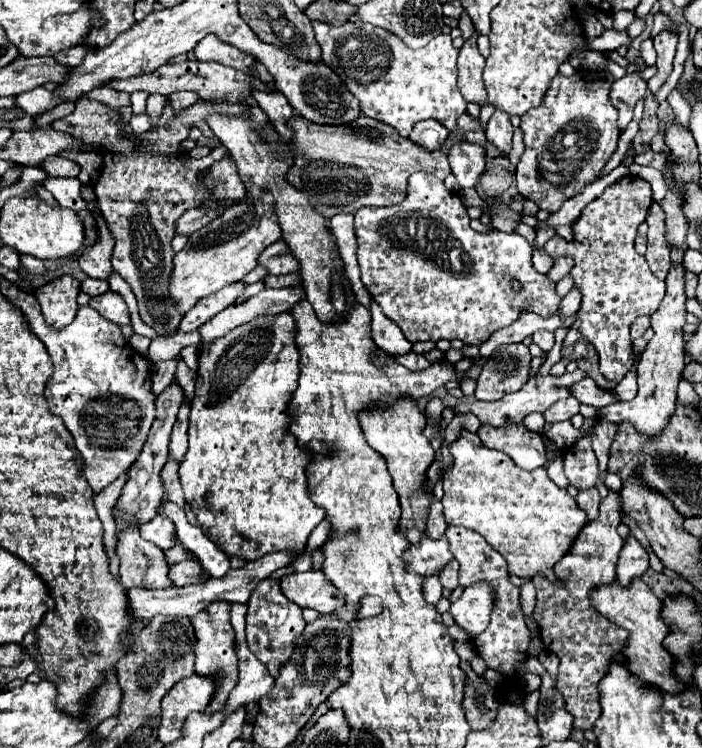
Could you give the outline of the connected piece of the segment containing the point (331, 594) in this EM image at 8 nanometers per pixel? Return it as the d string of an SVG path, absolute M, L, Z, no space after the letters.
M309 570L305 574L291 572L281 578L281 590L291 602L301 608L313 608L321 614L331 614L345 602L343 594L321 570Z

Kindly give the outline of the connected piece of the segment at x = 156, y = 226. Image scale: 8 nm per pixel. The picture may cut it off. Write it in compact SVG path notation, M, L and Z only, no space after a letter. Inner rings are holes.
M79 98L75 112L61 120L55 120L51 126L83 140L93 150L99 150L103 154L103 168L101 178L95 186L95 194L101 214L115 240L111 256L113 270L123 276L123 280L137 296L143 322L153 326L159 336L163 336L163 332L175 334L181 316L171 306L171 302L167 302L167 290L175 256L171 240L175 236L177 218L207 198L241 200L247 192L237 174L237 166L229 156L213 164L203 184L197 182L197 172L185 168L185 152L179 152L179 142L187 138L189 128L173 120L173 116L161 116L155 130L139 136L135 136L131 130L127 130L125 136L119 136L117 122L117 110L111 110L101 102L89 98ZM209 190L213 190L213 196Z

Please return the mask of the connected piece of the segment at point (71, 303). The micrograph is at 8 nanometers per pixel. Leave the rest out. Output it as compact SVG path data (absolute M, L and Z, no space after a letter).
M61 276L35 290L43 318L53 330L61 330L63 326L69 326L73 322L79 308L77 294L79 282L71 276Z

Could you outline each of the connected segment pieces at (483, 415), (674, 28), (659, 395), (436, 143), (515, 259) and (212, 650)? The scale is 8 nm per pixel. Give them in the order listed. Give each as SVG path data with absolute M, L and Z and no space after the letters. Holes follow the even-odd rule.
M577 368L575 372L565 372L563 376L559 376L559 378L555 378L555 376L539 376L539 378L535 378L535 376L531 376L529 378L529 382L521 388L521 390L517 390L517 392L513 392L513 394L505 394L505 398L499 398L499 400L495 400L495 402L473 402L473 404L457 404L455 406L455 412L461 412L461 414L465 414L465 412L473 412L479 420L481 420L481 424L491 424L491 426L501 426L503 422L507 422L507 420L511 420L511 422L521 422L527 414L531 414L531 412L545 412L549 406L553 406L557 400L563 400L563 398L569 398L571 396L571 386L575 384L575 382L579 382L581 378L587 378L589 374L585 372L585 370L581 370L581 368Z
M658 12L654 16L654 25L651 31L651 39L653 39L658 33L663 30L671 30L671 32L678 34L678 26L669 20L666 15Z
M673 266L665 278L667 294L661 300L661 306L655 314L651 314L651 328L655 332L653 340L647 344L647 348L641 354L641 362L637 368L639 374L639 392L629 402L615 402L605 408L601 408L601 420L611 422L631 422L641 434L645 434L649 440L657 438L667 422L671 420L671 414L675 414L675 398L677 398L677 384L681 380L681 370L685 366L685 352L683 352L683 324L685 324L685 270L683 266Z
M421 120L413 126L409 140L425 150L439 150L447 140L447 134L449 130L437 120Z
M415 172L409 178L407 198L395 206L363 206L355 214L355 234L361 280L383 314L403 330L409 342L459 338L465 344L481 346L493 332L513 324L521 310L533 310L541 316L557 314L561 296L555 294L555 284L549 282L545 274L535 272L531 264L531 244L519 234L475 232L469 226L467 208L461 204L459 196L449 192L443 180L431 174ZM511 278L523 284L521 292L511 290Z
M213 602L207 610L201 610L197 616L191 618L195 636L197 636L195 670L197 670L197 674L219 676L219 680L221 680L221 686L215 692L215 698L211 700L211 704L205 710L207 714L213 714L225 706L229 690L235 686L235 680L237 680L237 656L235 656L235 638L233 638L235 634L233 634L233 626L229 622L229 608L231 608L229 602Z

